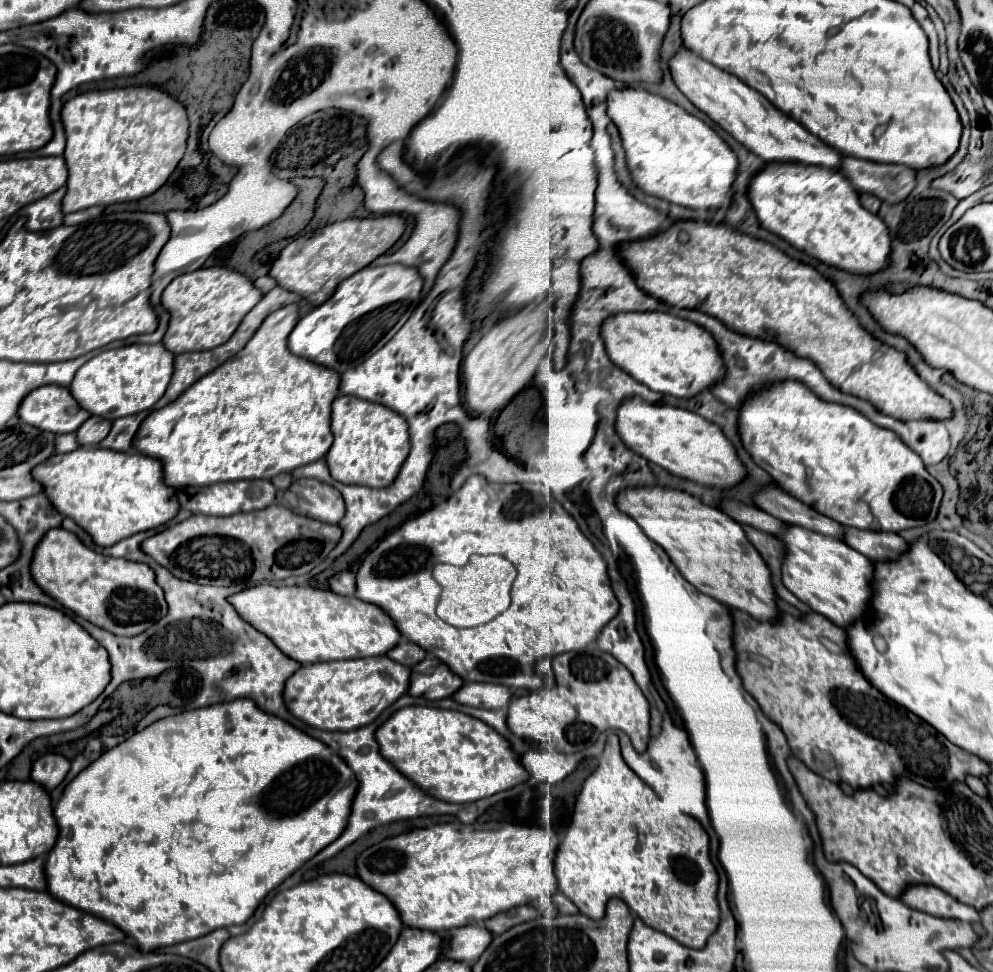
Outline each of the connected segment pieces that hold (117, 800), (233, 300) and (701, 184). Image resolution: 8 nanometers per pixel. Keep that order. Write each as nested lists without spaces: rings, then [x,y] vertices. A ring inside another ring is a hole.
[[[233,700],[233,704],[221,702],[167,716],[153,722],[145,730],[135,732],[115,748],[103,752],[63,790],[63,796],[55,806],[59,838],[45,862],[47,890],[65,904],[101,916],[103,920],[119,926],[141,950],[157,950],[163,946],[193,940],[223,926],[245,924],[273,888],[277,888],[285,878],[299,870],[321,848],[327,848],[329,842],[337,840],[337,836],[347,828],[357,788],[359,780],[355,772],[333,748],[301,732],[289,722],[269,712],[261,712],[261,708],[253,704],[253,700]]]
[[[213,266],[177,276],[163,292],[163,306],[171,314],[163,346],[173,352],[197,352],[225,344],[243,316],[263,298],[263,292],[241,272]]]
[[[637,88],[615,90],[607,100],[607,114],[621,134],[631,180],[643,194],[691,210],[721,210],[731,204],[737,156],[703,120],[661,96]]]

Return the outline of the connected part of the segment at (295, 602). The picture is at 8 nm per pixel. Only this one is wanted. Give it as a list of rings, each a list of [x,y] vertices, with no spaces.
[[[261,584],[231,596],[229,602],[251,626],[267,634],[277,648],[301,664],[379,656],[387,654],[401,640],[401,632],[383,608],[363,602],[357,596],[341,596],[331,590]]]

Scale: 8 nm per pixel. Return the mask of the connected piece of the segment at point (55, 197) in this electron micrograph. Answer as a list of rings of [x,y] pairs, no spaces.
[[[65,188],[45,196],[43,200],[37,200],[37,202],[31,202],[29,206],[25,206],[25,210],[27,210],[25,230],[43,232],[43,230],[61,226],[63,224],[63,212],[61,212],[63,194],[65,194]]]

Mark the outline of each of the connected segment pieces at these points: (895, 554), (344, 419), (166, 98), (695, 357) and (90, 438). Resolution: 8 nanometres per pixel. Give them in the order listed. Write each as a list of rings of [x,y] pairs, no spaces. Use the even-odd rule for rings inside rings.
[[[845,528],[845,542],[873,562],[893,562],[909,550],[909,542],[893,532],[873,532]]]
[[[357,396],[335,398],[331,412],[331,432],[335,442],[325,460],[329,464],[331,476],[343,484],[385,488],[393,482],[393,478],[397,478],[401,464],[407,460],[411,450],[409,428],[403,416],[387,406],[367,402]]]
[[[149,86],[79,94],[63,106],[61,118],[67,134],[63,156],[69,168],[65,214],[153,194],[177,168],[189,136],[185,106],[171,94]]]
[[[623,312],[611,316],[611,320],[603,324],[601,336],[605,340],[607,356],[615,366],[649,390],[661,394],[693,398],[703,390],[713,388],[713,384],[721,380],[721,372],[725,372],[713,336],[697,324],[665,312]]]
[[[91,416],[79,426],[77,440],[81,446],[97,446],[101,442],[101,436],[107,436],[109,428],[111,428],[111,420]]]

